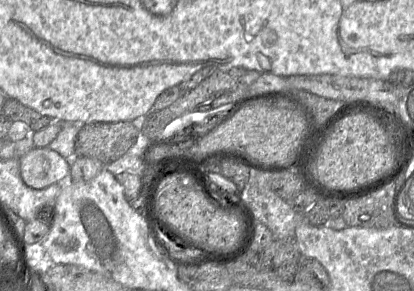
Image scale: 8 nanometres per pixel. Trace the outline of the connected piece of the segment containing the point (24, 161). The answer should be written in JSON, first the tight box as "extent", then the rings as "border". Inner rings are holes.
{"extent":[19,147,70,189],"border":[[[50,147],[33,148],[19,158],[25,184],[43,189],[69,179],[70,161]]]}

